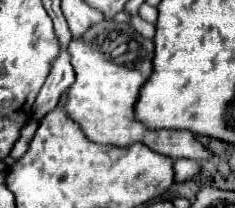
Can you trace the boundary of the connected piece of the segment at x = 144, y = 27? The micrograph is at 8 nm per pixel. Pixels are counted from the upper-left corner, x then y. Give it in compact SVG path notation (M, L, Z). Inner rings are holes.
M133 16L133 18L131 18L131 24L133 24L133 28L135 28L139 34L143 34L145 38L153 38L155 26L149 24L149 22L145 22L141 16Z

